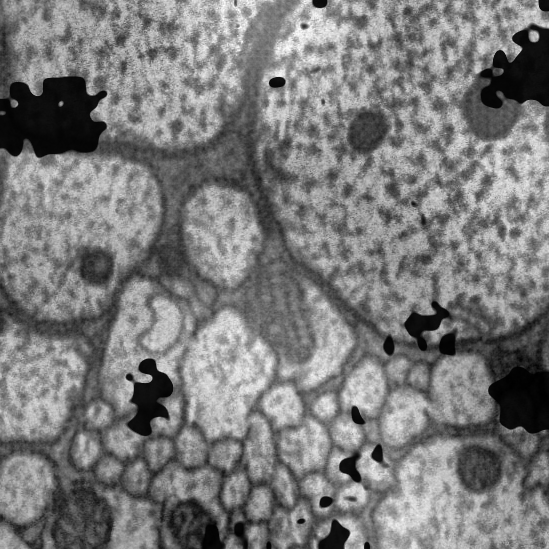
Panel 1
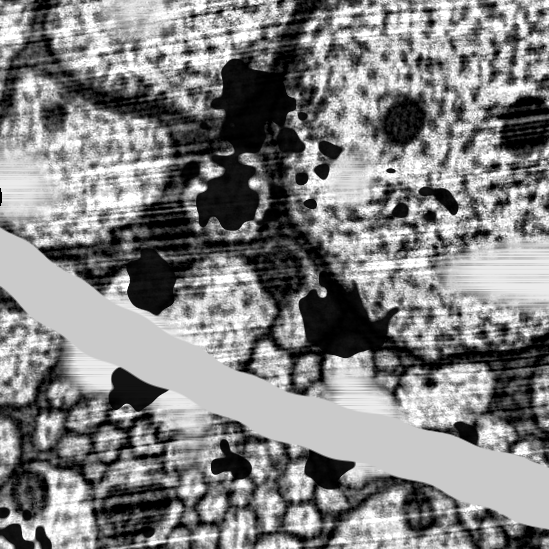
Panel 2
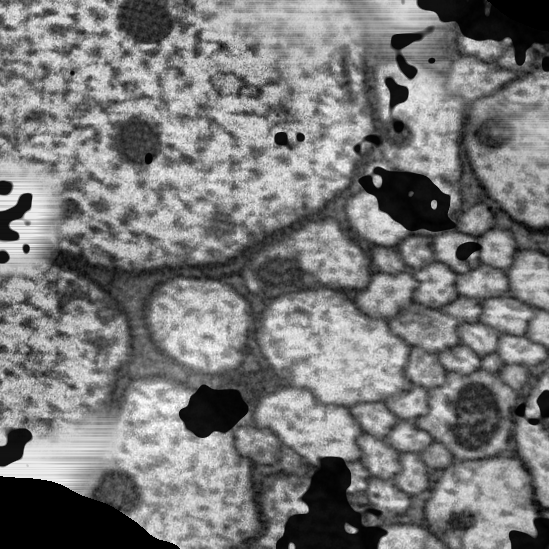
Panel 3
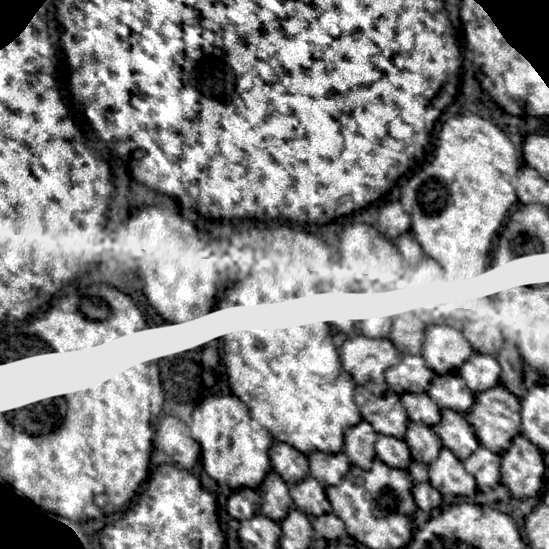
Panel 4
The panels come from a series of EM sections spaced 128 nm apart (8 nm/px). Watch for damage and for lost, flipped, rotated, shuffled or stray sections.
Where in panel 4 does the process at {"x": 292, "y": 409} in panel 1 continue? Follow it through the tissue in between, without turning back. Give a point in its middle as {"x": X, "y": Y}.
{"x": 366, "y": 359}

